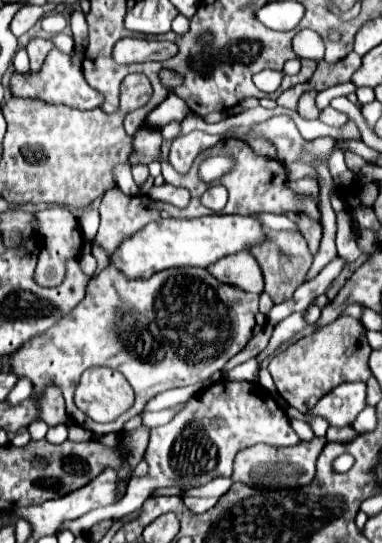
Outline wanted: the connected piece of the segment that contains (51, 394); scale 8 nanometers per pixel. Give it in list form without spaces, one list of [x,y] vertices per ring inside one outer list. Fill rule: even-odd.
[[[48,385],[42,393],[40,393],[40,421],[52,425],[64,423],[68,419],[66,409],[64,409],[64,399],[62,399],[62,391],[56,385]]]

